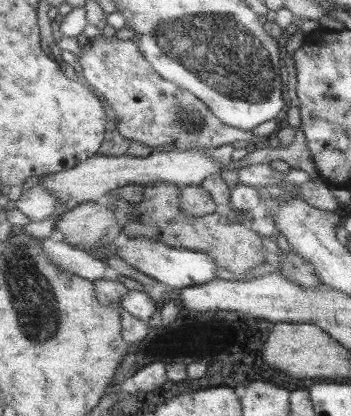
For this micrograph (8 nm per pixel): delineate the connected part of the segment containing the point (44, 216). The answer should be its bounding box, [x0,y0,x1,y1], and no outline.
[17,185,59,222]

